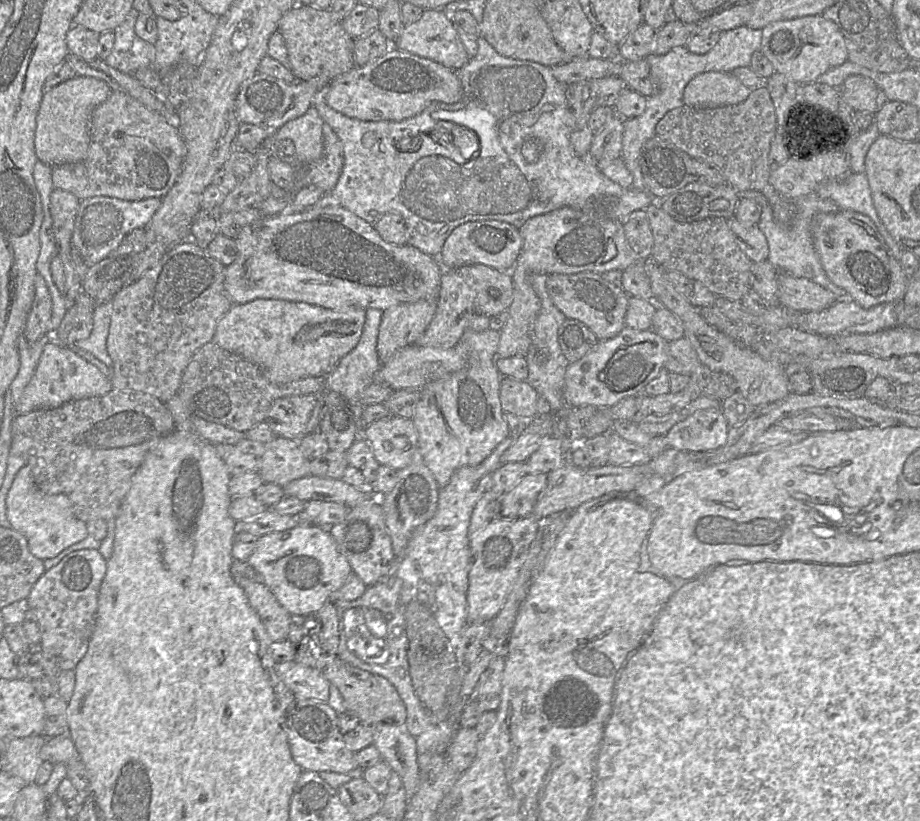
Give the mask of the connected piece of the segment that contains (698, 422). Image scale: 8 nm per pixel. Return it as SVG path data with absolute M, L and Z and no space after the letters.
M721 409L698 410L673 426L665 435L668 448L708 452L722 448L730 426Z

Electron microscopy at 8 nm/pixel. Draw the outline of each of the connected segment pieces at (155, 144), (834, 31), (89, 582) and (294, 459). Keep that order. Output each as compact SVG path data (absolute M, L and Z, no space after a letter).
M112 91L91 114L87 157L81 162L52 167L53 187L70 192L79 200L94 196L115 197L127 201L163 198L179 176L185 156L186 144L178 128L168 124L163 116L149 110L131 96Z
M823 15L776 21L762 29L760 51L772 63L774 70L799 85L817 80L828 70L847 60L845 39L837 25Z
M98 550L74 551L51 569L45 570L27 597L28 610L35 615L41 633L36 649L50 654L60 671L75 669L87 651L105 573L106 561Z
M276 436L264 443L264 447L258 468L264 483L283 486L292 480L310 475L310 460L303 455L298 441Z

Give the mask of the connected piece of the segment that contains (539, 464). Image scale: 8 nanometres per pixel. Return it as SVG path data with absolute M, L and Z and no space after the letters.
M550 436L544 437L540 447L524 463L527 474L548 474L558 469L565 462L562 443Z

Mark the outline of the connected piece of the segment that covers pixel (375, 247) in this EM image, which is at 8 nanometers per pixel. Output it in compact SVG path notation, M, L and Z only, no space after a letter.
M330 205L322 209L304 209L303 211L285 212L275 216L264 216L246 226L235 239L238 256L225 268L224 287L233 304L244 304L258 298L280 299L292 302L305 302L331 310L358 307L364 310L376 308L384 311L394 305L414 302L422 299L437 299L444 268L438 258L434 258L411 245L395 245L383 240L375 226L361 219L351 211L339 205Z

